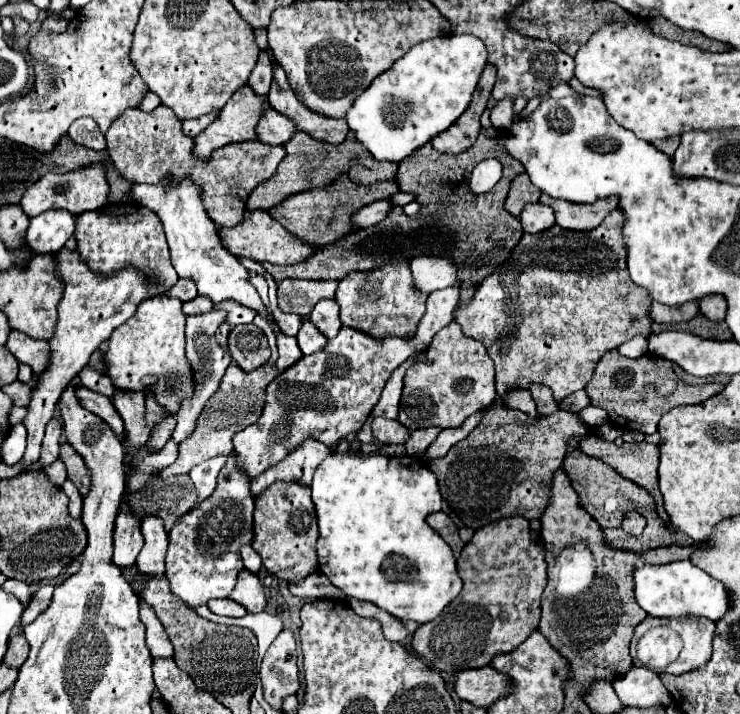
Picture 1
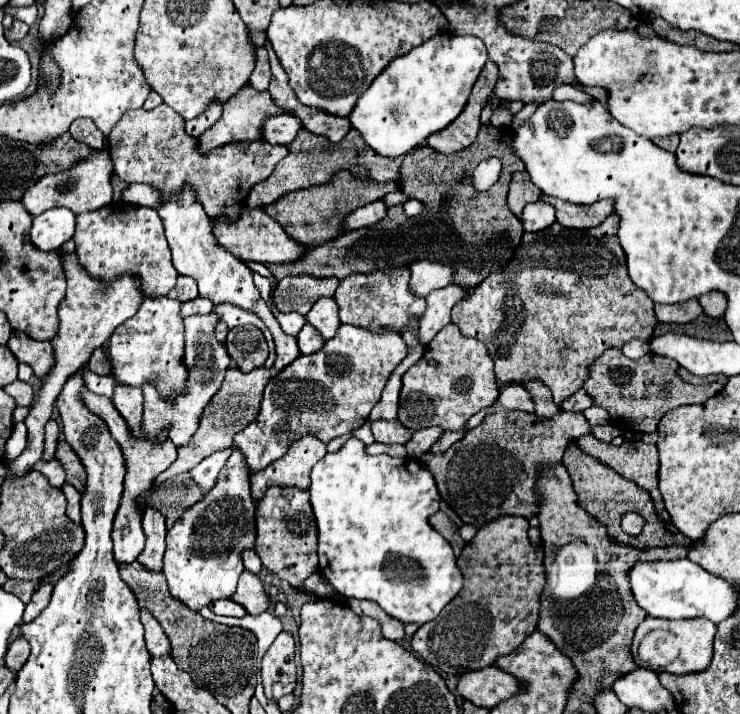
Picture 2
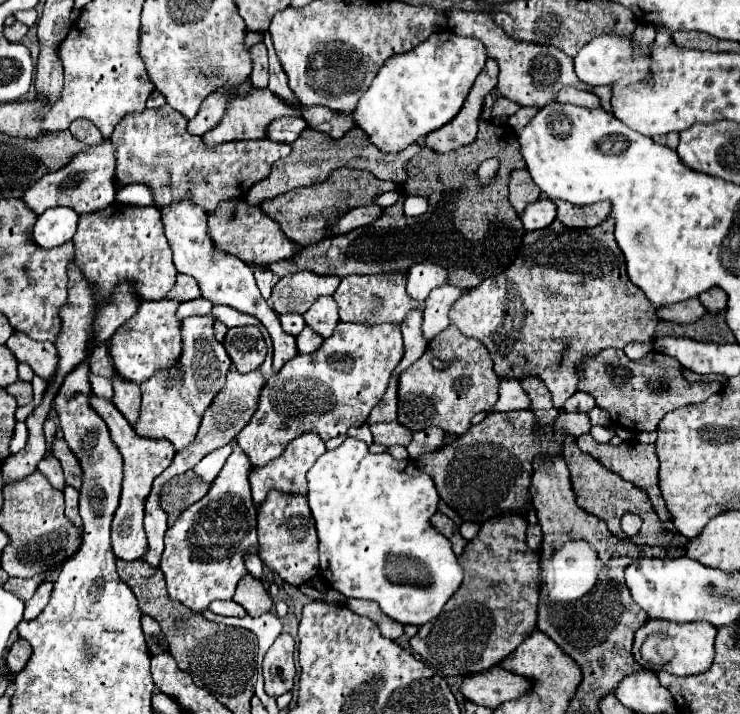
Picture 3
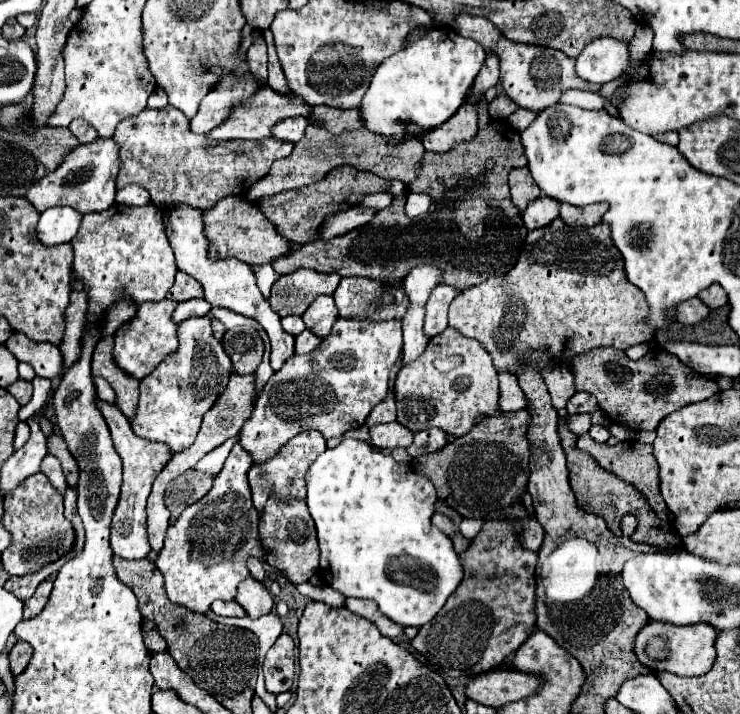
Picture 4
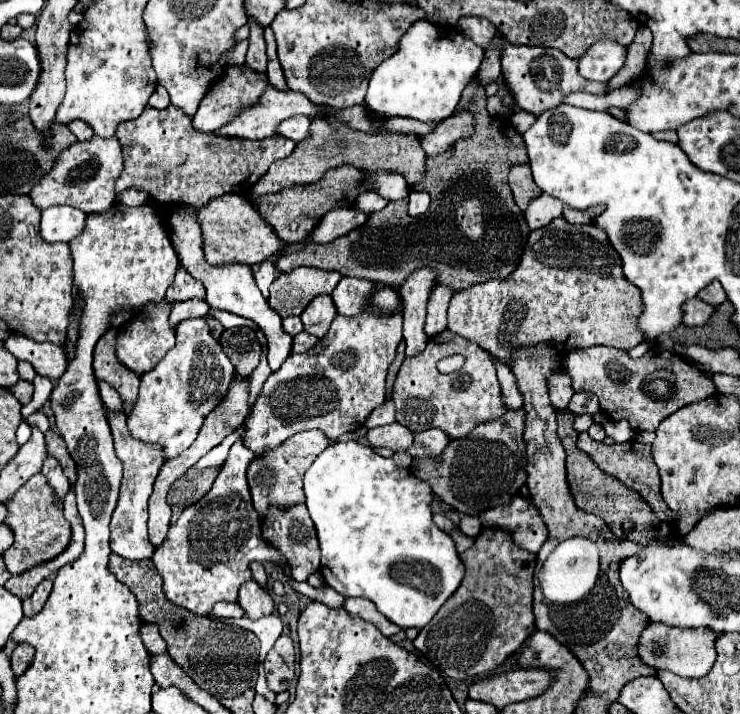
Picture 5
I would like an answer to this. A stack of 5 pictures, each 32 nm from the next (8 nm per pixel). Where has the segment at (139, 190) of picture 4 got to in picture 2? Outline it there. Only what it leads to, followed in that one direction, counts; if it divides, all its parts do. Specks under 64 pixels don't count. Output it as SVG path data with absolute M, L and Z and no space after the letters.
M130 184L130 188L124 190L124 202L132 202L136 206L148 206L148 208L154 208L158 212L158 216L164 222L166 238L168 238L168 244L172 250L172 264L180 276L190 276L196 280L200 296L210 298L214 304L230 302L234 306L240 306L244 310L258 314L264 320L264 324L270 328L274 342L276 342L274 370L276 372L284 370L290 362L294 362L300 356L296 338L282 332L282 328L280 328L278 320L274 318L270 306L260 298L260 292L256 290L256 286L252 282L250 268L246 268L244 262L240 262L236 256L226 252L216 242L216 236L212 234L212 220L204 212L202 204L196 200L196 192L188 184L184 184L182 190L172 194L168 200L164 200L164 198L160 200L160 198L162 198L160 190L154 186L148 186L148 184Z

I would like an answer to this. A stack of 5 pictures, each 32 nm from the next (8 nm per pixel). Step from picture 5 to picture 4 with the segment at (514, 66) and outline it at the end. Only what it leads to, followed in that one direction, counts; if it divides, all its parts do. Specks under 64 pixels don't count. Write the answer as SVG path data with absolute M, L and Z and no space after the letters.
M458 14L452 22L452 28L466 38L478 40L488 54L496 54L500 60L500 90L514 100L520 108L528 110L544 110L558 102L560 92L568 88L580 88L588 92L598 92L598 84L588 84L576 76L574 60L568 58L564 52L556 48L546 46L534 46L534 44L518 44L508 40L486 16L474 16L474 14Z

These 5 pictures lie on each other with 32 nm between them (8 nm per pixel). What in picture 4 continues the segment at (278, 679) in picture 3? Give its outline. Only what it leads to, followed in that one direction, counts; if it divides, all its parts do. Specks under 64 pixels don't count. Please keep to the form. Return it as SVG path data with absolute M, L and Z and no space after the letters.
M282 634L264 658L266 690L270 694L282 694L292 688L294 680L294 640Z

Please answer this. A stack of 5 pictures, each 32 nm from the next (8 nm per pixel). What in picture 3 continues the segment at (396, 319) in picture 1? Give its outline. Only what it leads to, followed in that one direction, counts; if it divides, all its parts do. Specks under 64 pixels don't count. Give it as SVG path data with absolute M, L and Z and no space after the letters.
M406 272L396 274L380 274L380 276L348 276L340 280L338 290L334 292L334 300L340 308L342 322L358 322L358 324L402 324L410 310L424 310L424 302L416 302L406 292Z

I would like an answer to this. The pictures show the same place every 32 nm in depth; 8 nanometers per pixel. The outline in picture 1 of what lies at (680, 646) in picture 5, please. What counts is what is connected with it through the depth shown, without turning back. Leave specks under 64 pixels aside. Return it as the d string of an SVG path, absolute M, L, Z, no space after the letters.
M648 616L644 622L640 622L636 626L634 638L630 642L630 656L634 660L634 666L640 664L640 660L636 658L638 638L654 626L670 626L672 630L676 630L678 634L684 636L684 648L682 648L678 660L664 668L666 674L688 672L688 670L700 668L708 662L708 656L712 654L712 636L714 636L714 630L716 630L712 620L700 618L700 620L684 620L682 622L682 620L676 620L676 618L652 618L652 616Z

